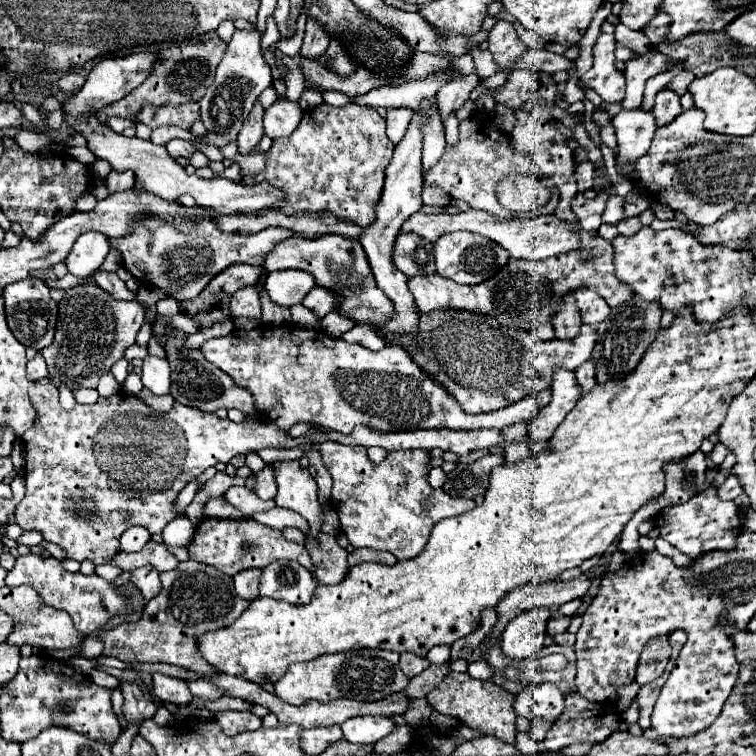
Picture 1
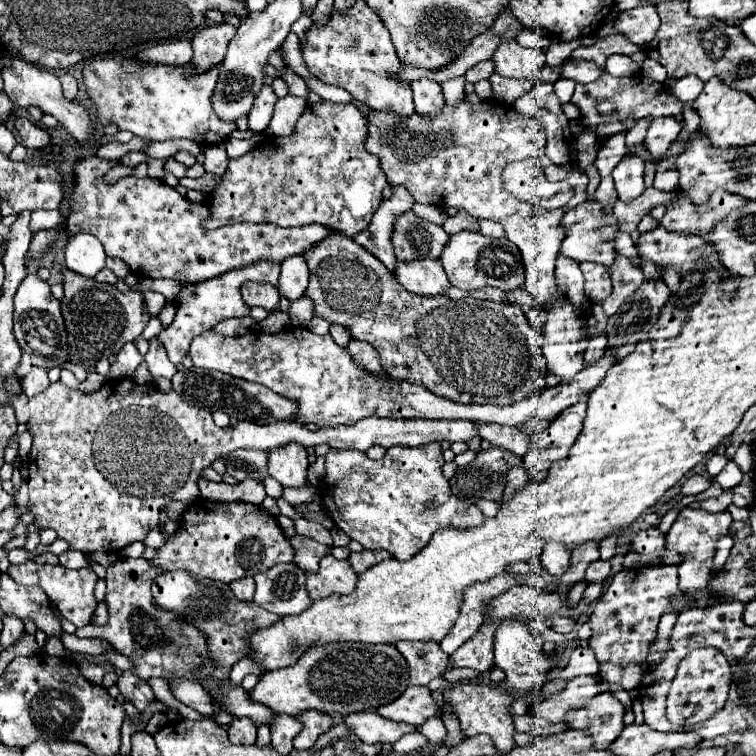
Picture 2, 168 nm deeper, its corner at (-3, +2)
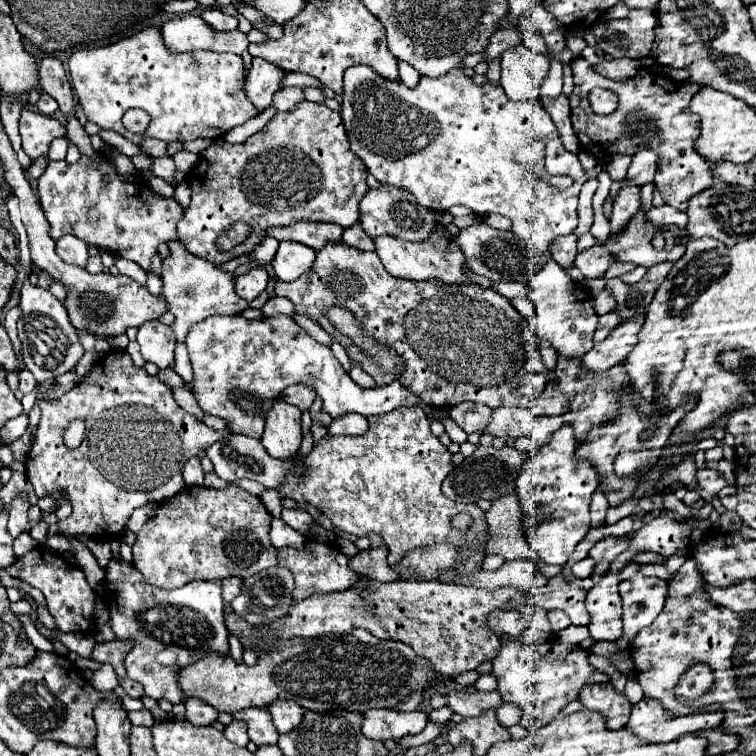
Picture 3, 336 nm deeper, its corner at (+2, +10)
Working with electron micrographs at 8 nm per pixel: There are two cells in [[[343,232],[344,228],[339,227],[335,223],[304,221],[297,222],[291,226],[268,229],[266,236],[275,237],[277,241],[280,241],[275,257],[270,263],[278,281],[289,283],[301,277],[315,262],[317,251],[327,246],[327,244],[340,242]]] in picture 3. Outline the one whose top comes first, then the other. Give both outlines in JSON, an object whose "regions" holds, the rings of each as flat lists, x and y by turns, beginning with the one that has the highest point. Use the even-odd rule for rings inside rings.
{"regions":[[[297,222,291,226,273,227,268,229,266,236,275,237,277,241,292,241,321,250,327,244,338,243,344,228,335,223]],[[280,241,278,250,270,263,278,281,294,282,307,272,315,262,317,251,292,241]]]}

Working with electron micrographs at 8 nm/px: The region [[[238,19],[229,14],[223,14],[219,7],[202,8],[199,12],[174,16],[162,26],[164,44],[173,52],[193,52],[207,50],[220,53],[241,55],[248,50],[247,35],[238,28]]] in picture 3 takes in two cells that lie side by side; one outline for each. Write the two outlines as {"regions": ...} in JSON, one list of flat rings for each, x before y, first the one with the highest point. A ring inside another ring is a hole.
{"regions":[[[219,7,202,8,199,11,201,19,212,26,215,31,228,32,238,28,238,19,229,14,223,14]],[[199,12,186,15,174,16,173,19,165,22,162,26,162,38,164,44,173,52,193,52,207,50,220,53,233,53,241,55,248,50,249,42,247,35,239,28,228,32,215,31,212,26,201,19]]]}

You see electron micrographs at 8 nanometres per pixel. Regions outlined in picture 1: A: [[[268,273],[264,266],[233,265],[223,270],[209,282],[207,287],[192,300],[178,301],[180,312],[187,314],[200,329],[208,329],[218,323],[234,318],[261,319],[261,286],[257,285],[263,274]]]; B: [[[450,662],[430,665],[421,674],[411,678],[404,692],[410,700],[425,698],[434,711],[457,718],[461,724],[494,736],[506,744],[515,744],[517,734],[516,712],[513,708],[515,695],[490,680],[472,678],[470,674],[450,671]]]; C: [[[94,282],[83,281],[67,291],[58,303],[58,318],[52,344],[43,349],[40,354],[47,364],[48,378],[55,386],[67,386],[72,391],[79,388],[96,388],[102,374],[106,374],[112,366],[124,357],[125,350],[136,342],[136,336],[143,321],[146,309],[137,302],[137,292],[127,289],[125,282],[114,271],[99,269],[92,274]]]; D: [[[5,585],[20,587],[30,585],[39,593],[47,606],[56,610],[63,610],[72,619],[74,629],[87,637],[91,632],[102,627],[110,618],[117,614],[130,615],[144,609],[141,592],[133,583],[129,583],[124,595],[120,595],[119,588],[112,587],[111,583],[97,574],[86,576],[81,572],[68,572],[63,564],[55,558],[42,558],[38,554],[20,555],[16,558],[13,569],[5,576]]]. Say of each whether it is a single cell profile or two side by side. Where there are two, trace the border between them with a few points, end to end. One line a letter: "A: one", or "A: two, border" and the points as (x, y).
A: two, border (256, 284), (253, 283), (239, 287), (232, 294), (229, 302), (232, 318)
B: two, border (450, 671), (438, 684), (425, 696)
C: two, border (93, 282), (116, 299), (135, 300)
D: one

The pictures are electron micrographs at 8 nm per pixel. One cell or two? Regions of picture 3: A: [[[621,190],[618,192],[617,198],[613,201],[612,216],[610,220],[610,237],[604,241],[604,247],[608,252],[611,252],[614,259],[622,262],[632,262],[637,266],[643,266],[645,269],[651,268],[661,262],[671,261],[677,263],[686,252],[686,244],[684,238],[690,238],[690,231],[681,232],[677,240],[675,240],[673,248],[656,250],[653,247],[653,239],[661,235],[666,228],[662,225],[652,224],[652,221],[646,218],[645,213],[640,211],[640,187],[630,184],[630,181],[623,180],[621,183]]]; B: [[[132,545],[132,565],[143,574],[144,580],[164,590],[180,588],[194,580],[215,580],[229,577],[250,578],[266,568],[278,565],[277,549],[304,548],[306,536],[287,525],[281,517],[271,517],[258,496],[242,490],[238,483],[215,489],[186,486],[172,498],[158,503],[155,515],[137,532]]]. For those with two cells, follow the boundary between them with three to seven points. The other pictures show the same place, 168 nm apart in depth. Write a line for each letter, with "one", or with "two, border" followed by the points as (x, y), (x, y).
A: two, border (639, 210), (620, 232), (611, 236)
B: two, border (272, 517), (268, 529), (268, 539), (277, 548)

